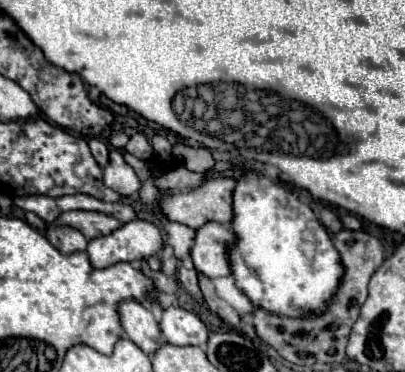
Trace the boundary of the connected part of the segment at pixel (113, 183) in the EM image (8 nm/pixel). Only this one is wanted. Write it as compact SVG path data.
M120 150L110 152L110 162L104 168L104 184L120 196L132 196L140 190L140 180L134 170L124 162Z

